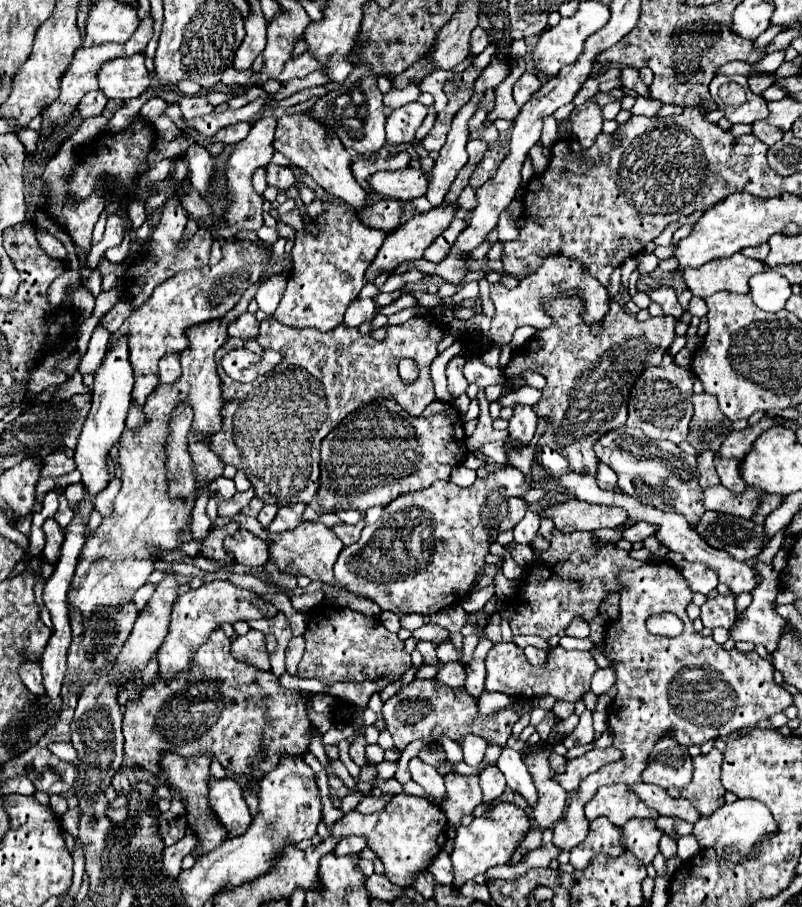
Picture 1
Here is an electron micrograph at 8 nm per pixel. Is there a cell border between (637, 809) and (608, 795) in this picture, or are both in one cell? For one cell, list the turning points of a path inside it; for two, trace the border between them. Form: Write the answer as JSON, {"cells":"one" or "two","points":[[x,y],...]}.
{"cells":"one","points":[[625,810]]}

